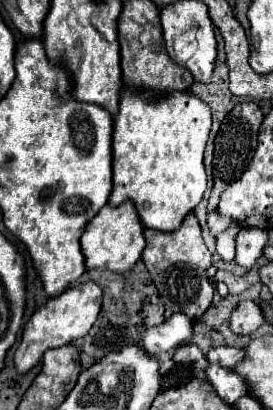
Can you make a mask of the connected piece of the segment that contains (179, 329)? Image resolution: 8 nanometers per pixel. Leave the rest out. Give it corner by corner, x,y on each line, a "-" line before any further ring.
175,313
169,319
165,319
161,325
149,327
141,333
141,345
151,353
163,353
163,351
173,351
183,343
191,343
193,335
193,323
187,315

